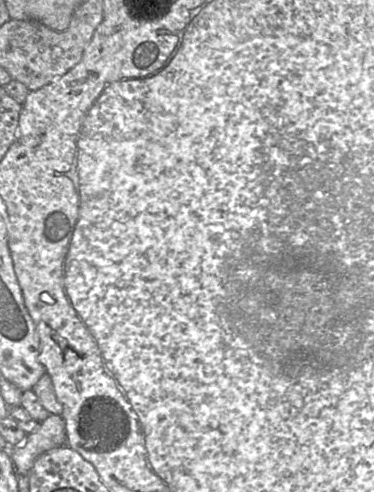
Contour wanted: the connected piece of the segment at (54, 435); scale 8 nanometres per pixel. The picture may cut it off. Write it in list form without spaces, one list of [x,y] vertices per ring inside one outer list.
[[[51,414],[38,424],[26,440],[16,447],[9,447],[11,460],[18,475],[28,475],[37,457],[66,445],[65,422],[61,415]]]

